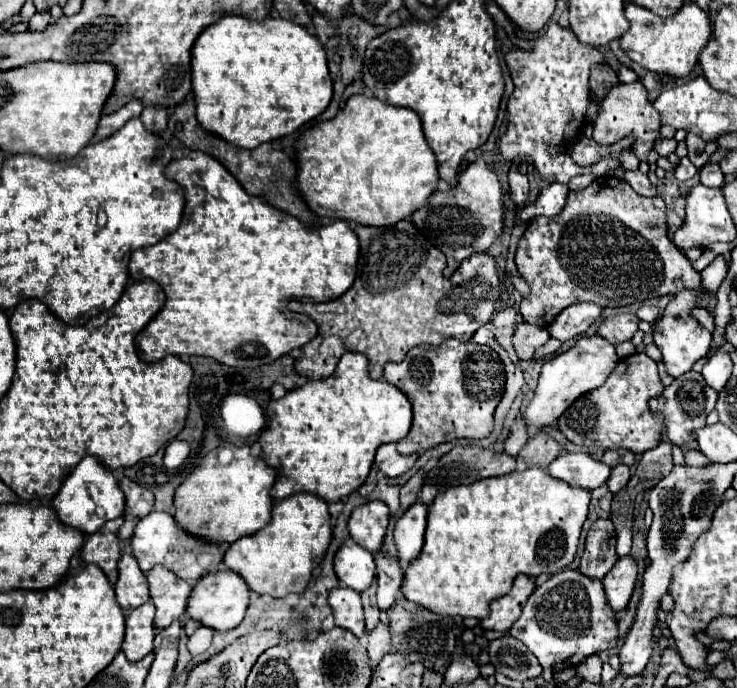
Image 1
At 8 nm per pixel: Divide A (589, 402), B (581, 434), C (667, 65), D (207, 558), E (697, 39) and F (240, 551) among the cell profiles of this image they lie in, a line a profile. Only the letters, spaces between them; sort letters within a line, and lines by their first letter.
A B
C E
D
F

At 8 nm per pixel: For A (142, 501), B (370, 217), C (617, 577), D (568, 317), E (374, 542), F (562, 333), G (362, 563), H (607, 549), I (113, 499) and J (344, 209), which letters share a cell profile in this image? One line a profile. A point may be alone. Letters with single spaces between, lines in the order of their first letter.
A
B J
C
D F
E
G
H
I

